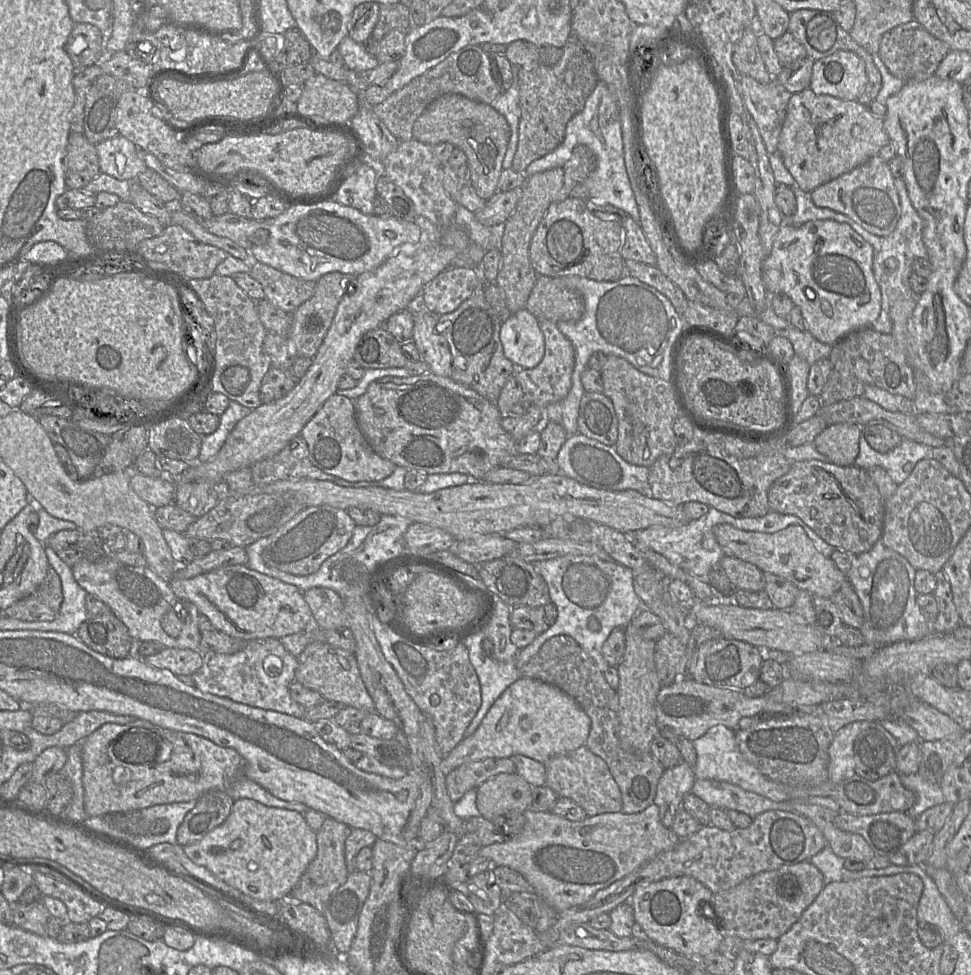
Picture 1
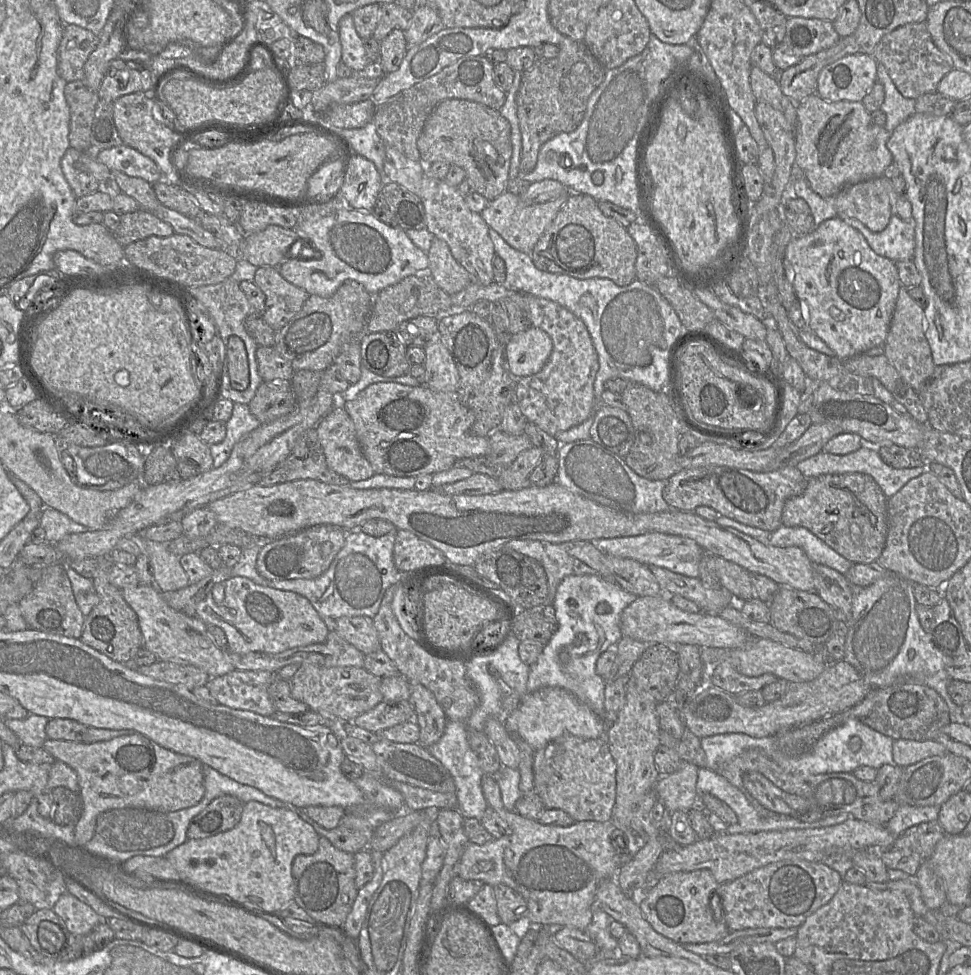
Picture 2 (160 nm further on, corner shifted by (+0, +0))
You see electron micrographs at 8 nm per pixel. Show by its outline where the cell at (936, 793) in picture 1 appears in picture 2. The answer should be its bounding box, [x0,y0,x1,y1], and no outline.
[886,804,940,837]

